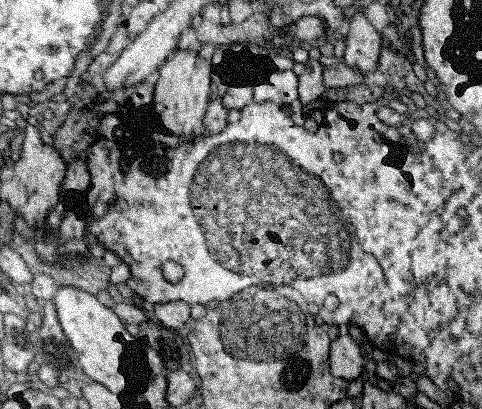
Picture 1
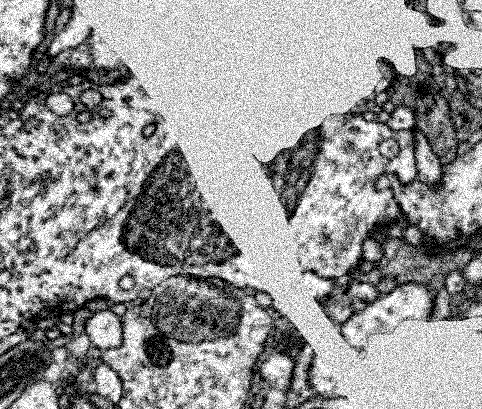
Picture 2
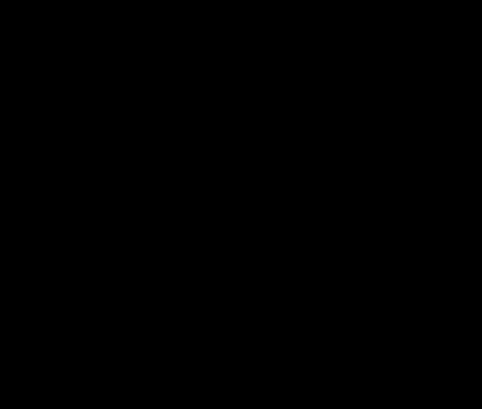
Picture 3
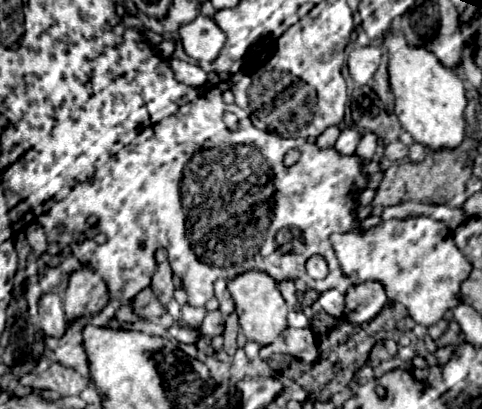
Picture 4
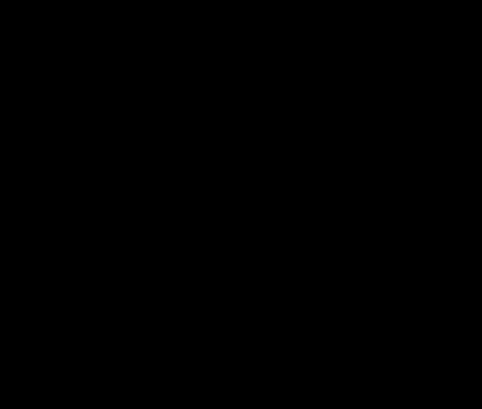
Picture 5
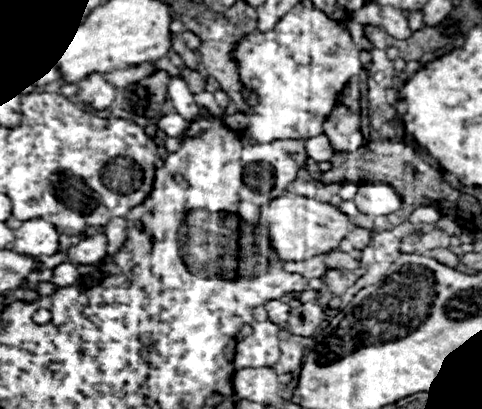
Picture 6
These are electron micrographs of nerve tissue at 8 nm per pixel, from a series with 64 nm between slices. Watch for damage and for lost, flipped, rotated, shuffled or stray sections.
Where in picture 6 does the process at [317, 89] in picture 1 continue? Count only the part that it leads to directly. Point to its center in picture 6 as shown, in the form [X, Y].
[278, 312]

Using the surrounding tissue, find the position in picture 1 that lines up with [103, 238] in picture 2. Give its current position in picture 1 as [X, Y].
[361, 255]

